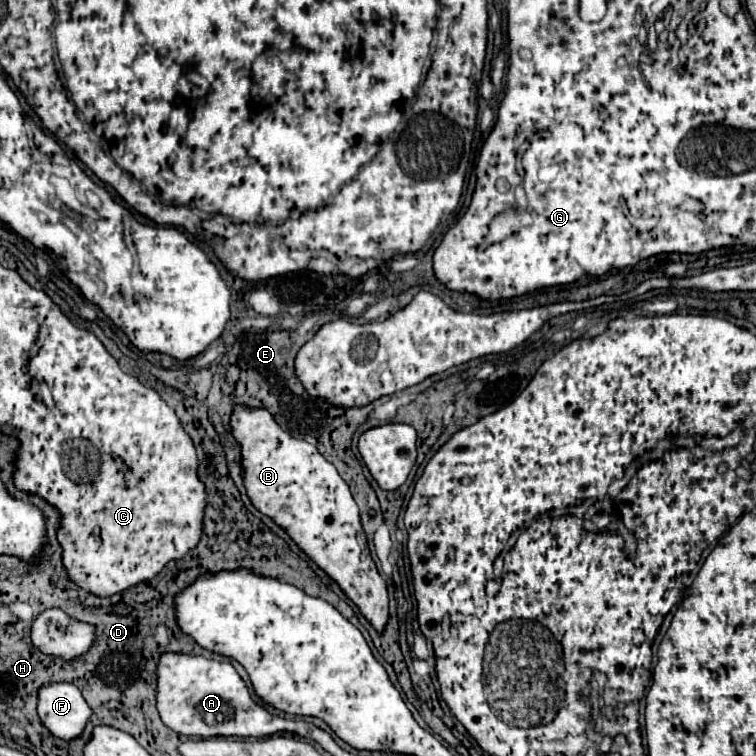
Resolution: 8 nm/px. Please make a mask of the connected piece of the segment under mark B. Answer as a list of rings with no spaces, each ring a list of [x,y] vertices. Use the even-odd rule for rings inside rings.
[[[238,405],[230,425],[242,447],[242,475],[252,505],[286,529],[296,545],[342,587],[346,597],[358,605],[362,615],[380,633],[388,621],[387,585],[370,557],[358,505],[334,465],[314,445],[280,431],[278,423],[264,409]]]

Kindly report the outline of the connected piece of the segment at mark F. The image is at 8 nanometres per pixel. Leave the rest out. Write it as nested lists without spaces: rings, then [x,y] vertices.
[[[52,683],[38,691],[38,715],[54,737],[72,741],[82,735],[92,709],[72,683]]]

